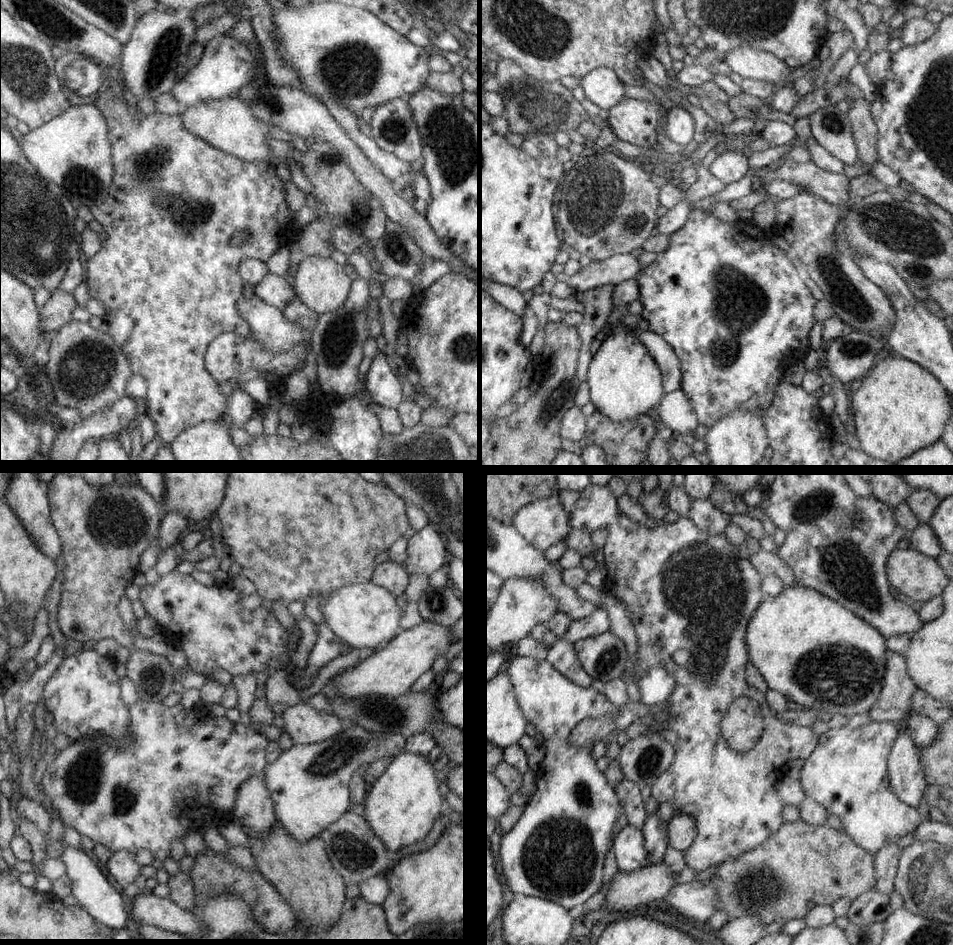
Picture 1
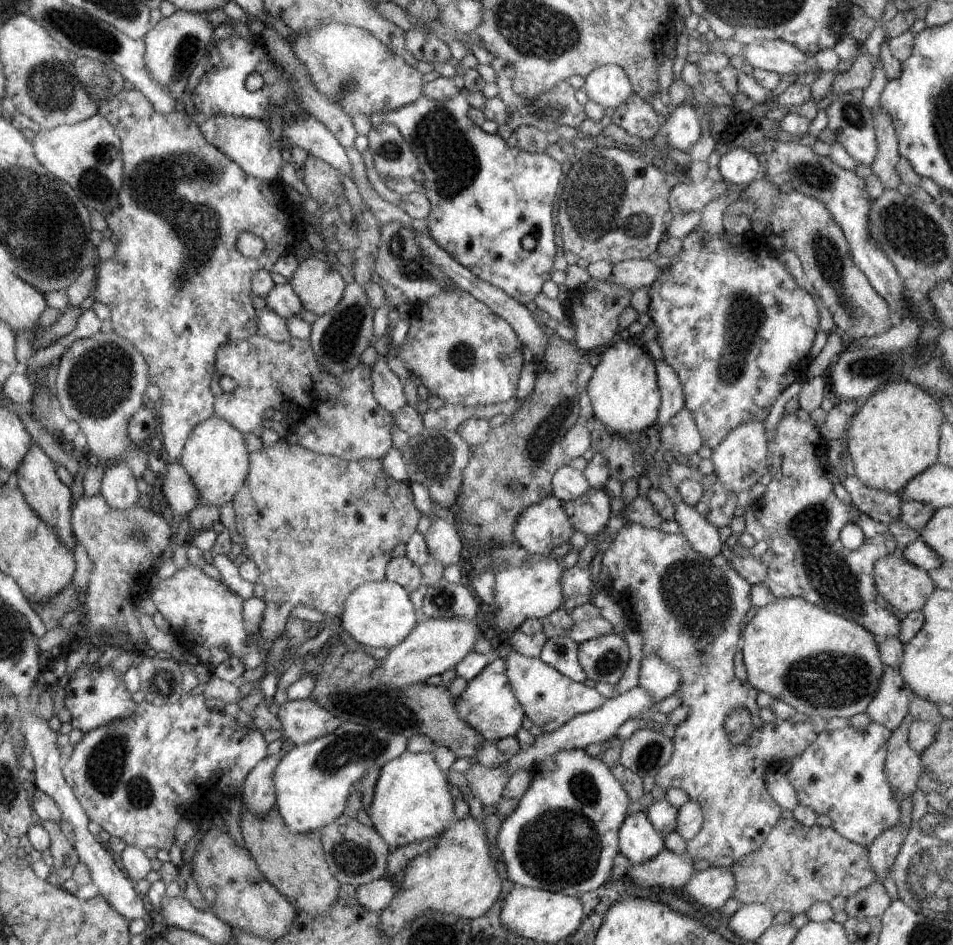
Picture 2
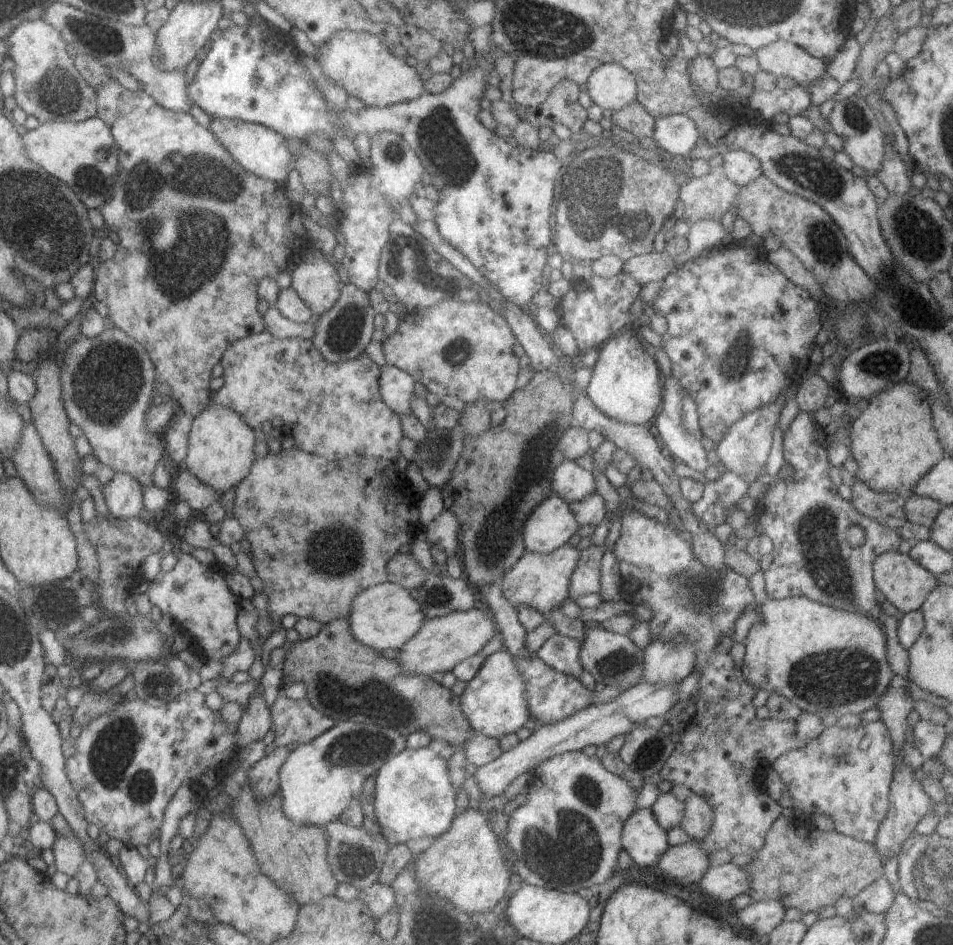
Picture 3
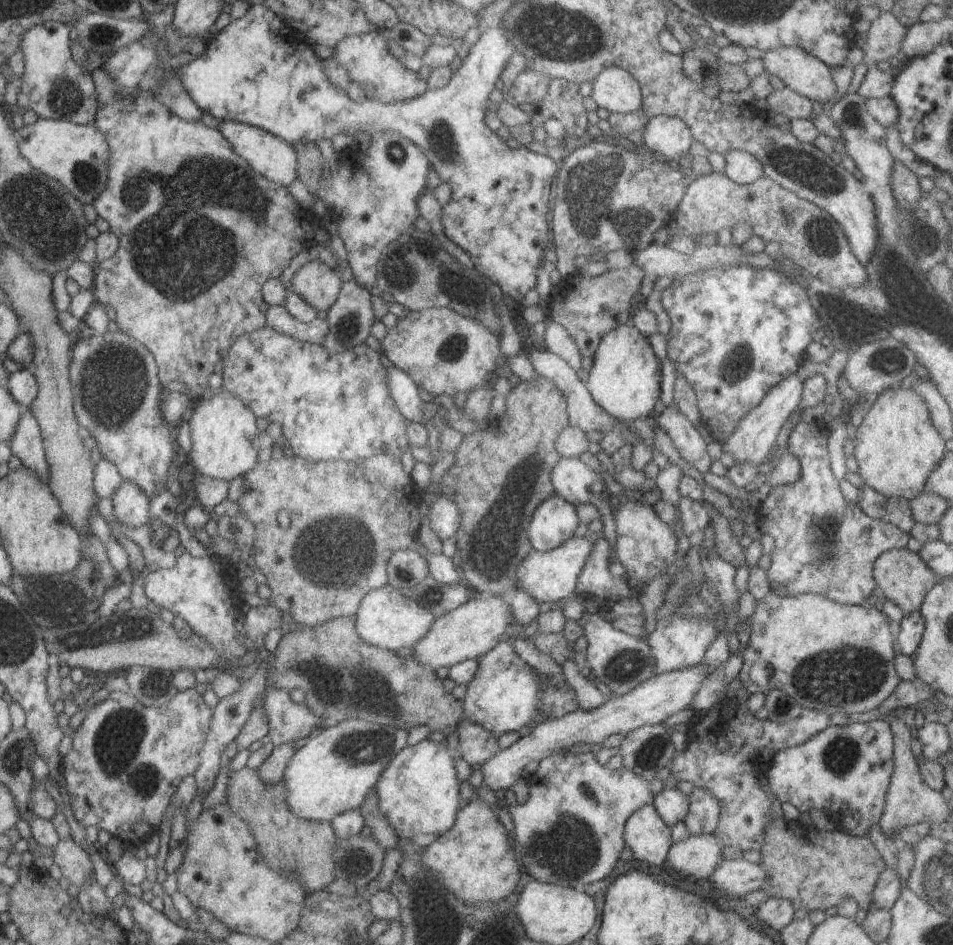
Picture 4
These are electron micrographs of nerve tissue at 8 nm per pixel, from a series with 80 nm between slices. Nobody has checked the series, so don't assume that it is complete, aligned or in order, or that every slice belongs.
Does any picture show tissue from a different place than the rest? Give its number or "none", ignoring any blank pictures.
none

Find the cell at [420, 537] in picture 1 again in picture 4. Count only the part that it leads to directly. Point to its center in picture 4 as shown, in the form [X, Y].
[445, 519]

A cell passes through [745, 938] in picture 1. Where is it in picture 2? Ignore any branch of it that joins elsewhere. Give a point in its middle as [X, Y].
[751, 921]

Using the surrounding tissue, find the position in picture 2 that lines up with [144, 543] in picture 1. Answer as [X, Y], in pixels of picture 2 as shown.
[162, 549]

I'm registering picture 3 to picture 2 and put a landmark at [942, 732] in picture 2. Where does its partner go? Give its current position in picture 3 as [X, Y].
[942, 732]

